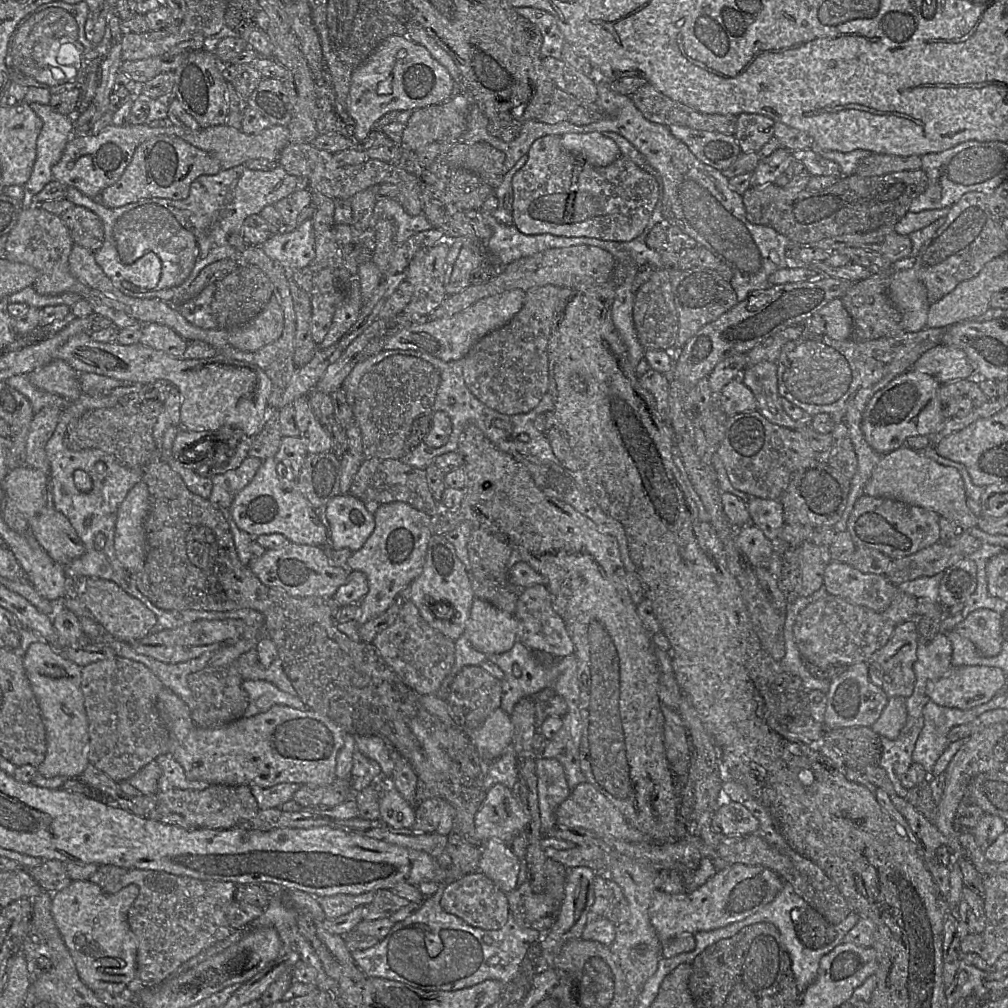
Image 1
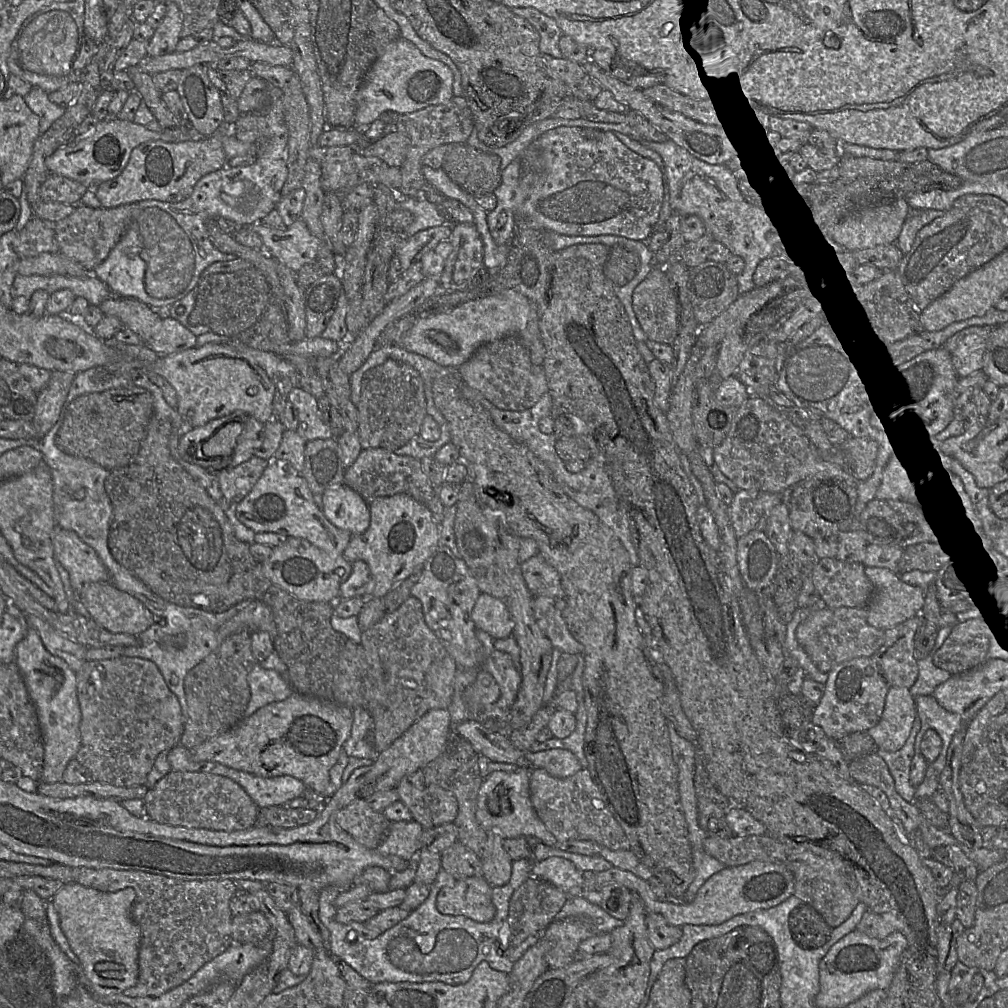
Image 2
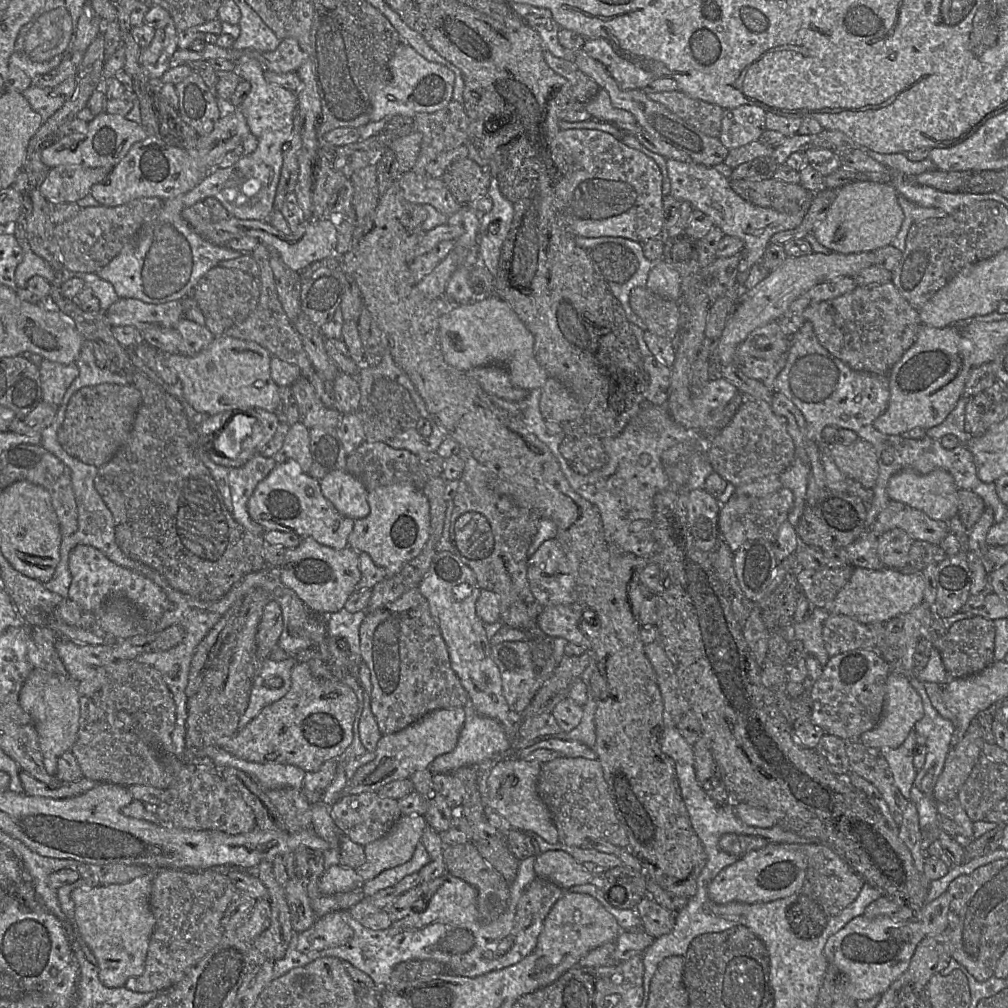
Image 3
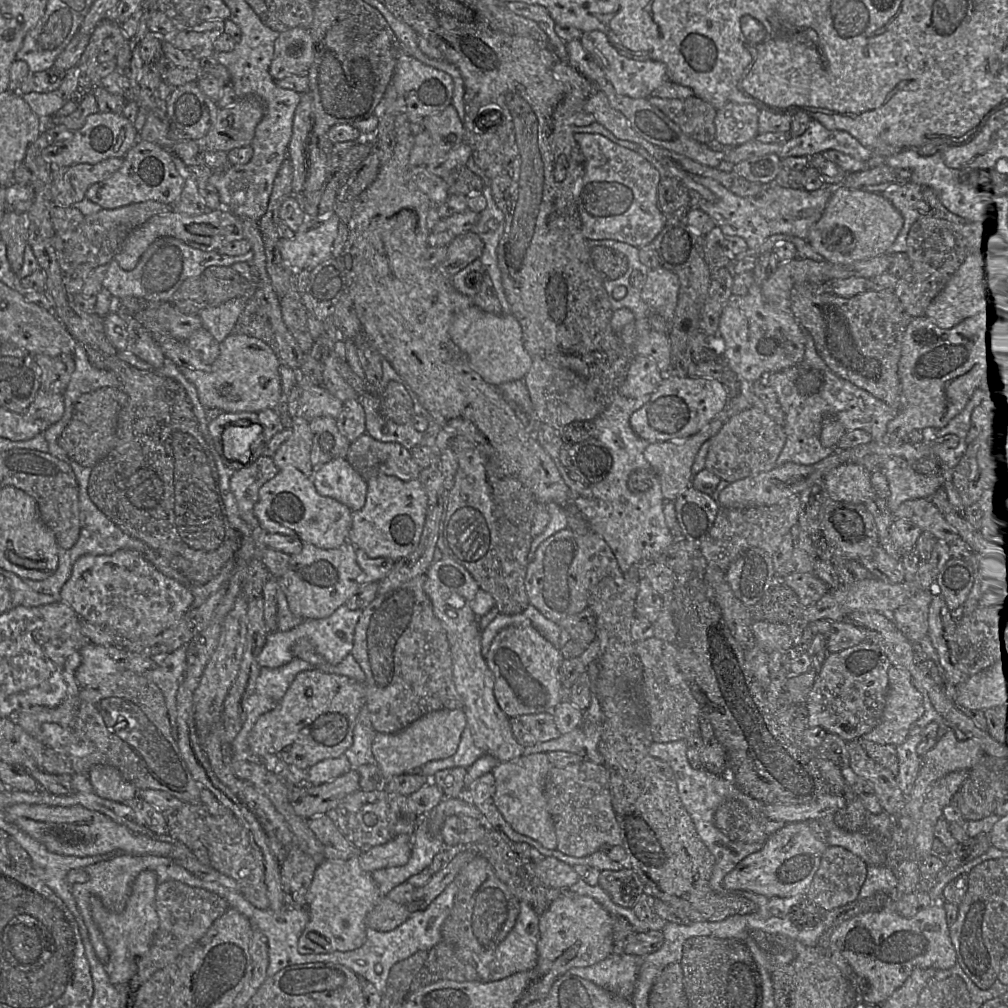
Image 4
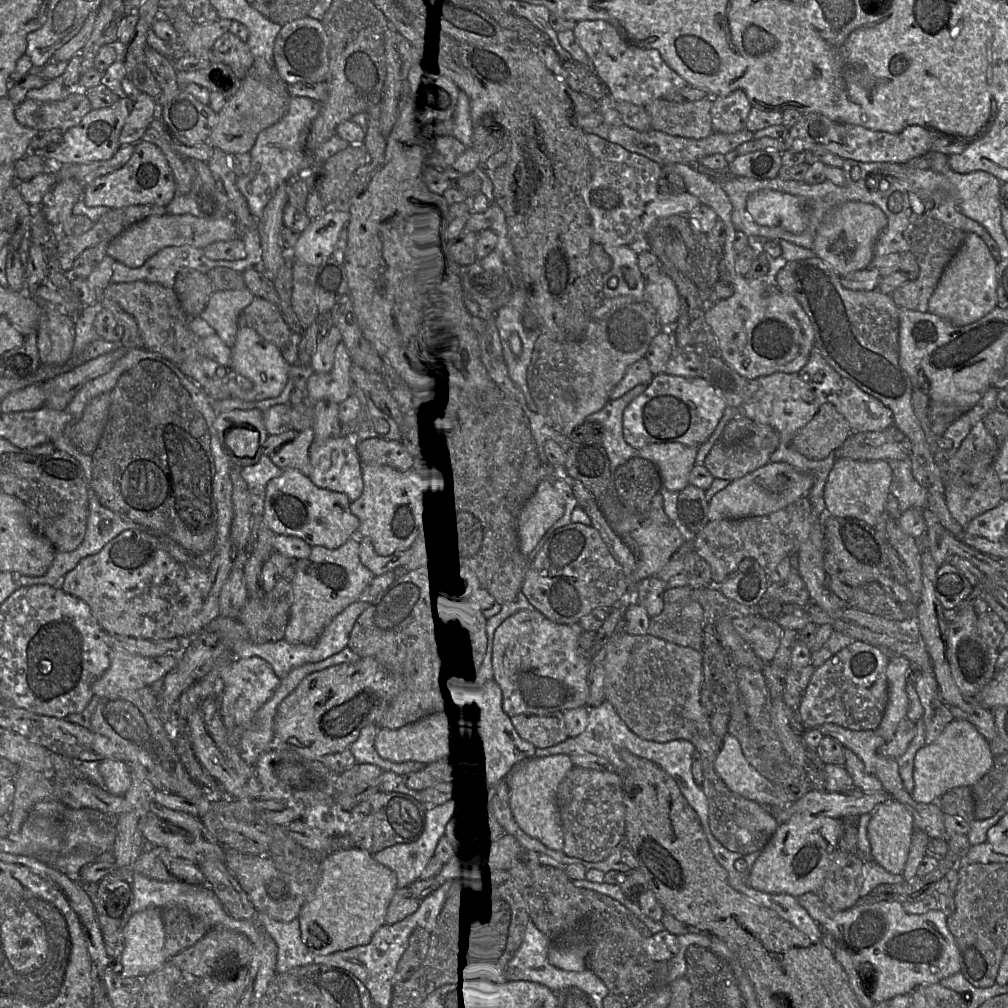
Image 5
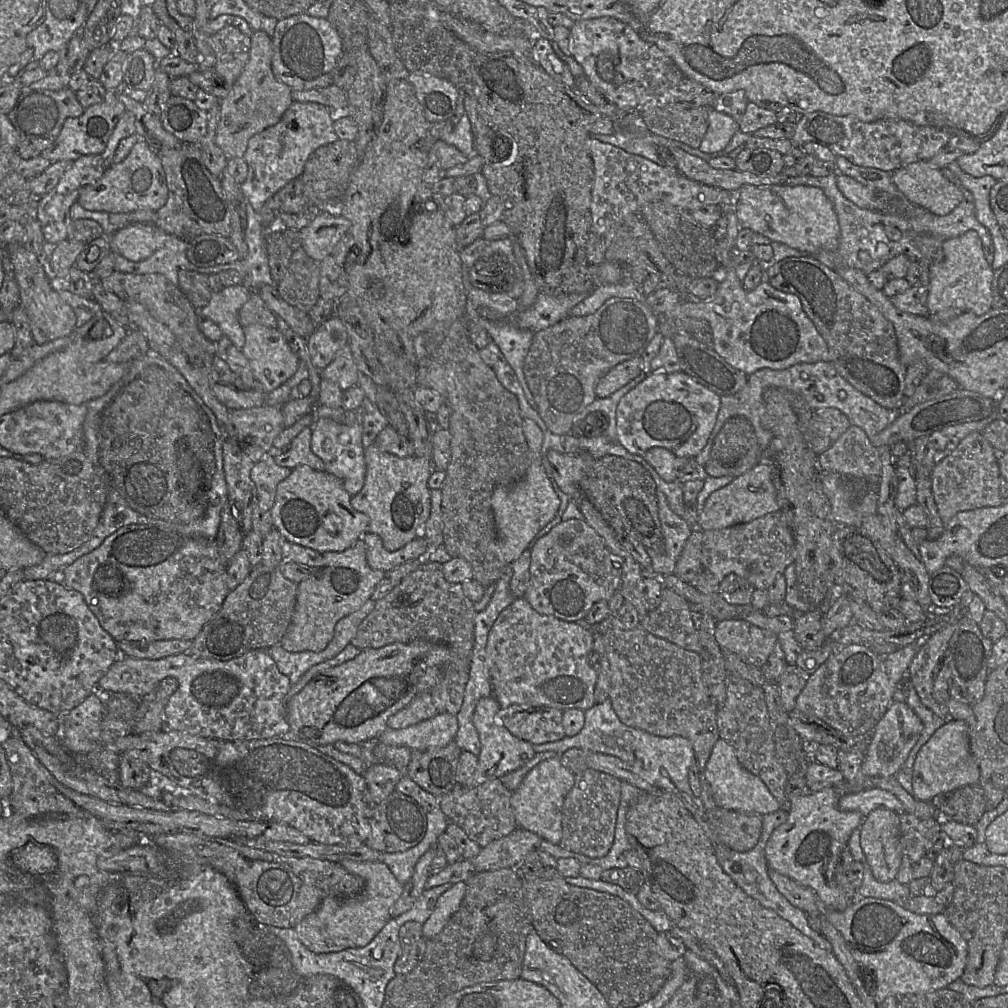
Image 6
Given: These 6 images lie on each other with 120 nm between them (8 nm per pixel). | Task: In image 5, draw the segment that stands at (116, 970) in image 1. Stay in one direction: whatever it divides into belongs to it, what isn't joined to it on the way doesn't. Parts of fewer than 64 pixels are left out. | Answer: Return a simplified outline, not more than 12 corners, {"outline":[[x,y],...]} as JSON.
{"outline":[[162,908],[124,927],[122,978],[143,979],[166,958]]}

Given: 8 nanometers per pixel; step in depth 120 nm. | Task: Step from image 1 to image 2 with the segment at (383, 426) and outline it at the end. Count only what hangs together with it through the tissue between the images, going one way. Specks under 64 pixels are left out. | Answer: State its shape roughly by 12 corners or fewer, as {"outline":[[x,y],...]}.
{"outline":[[387,360],[364,374],[362,449],[394,452],[419,435],[423,380]]}

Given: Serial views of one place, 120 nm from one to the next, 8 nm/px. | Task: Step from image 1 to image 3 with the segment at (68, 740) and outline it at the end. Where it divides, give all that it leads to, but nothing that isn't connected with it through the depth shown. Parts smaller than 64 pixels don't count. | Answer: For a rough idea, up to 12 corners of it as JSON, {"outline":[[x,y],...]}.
{"outline":[[36,668],[19,704],[46,772],[78,736],[77,683]]}

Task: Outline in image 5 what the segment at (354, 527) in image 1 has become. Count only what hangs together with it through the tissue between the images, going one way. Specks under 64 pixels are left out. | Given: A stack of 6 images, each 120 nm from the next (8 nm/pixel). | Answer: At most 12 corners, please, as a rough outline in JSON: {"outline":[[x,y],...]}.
{"outline":[[342,434],[309,449],[309,478],[319,488],[363,492],[353,438]]}

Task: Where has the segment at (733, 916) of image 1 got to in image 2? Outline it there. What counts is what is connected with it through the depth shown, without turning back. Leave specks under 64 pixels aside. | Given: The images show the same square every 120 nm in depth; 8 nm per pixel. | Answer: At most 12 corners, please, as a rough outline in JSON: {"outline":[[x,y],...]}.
{"outline":[[764,861],[723,868],[693,901],[660,901],[618,867],[598,887],[627,887],[669,924],[718,925],[794,894],[792,872]]}

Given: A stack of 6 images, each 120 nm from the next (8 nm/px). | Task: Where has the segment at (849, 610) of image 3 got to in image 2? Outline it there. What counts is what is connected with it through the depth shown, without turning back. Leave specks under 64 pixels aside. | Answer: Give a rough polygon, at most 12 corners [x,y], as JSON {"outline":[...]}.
{"outline":[[866,566],[869,625],[886,631],[921,615],[922,588]]}

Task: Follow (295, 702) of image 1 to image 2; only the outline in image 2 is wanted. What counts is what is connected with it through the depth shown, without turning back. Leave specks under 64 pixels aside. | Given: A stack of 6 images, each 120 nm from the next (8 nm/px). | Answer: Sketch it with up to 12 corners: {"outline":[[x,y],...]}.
{"outline":[[258,663],[248,675],[248,718],[287,699],[293,688]]}

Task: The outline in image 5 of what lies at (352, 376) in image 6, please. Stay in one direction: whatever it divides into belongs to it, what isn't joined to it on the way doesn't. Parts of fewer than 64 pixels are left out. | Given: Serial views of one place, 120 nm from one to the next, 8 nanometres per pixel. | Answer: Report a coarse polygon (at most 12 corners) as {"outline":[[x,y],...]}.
{"outline":[[341,341],[328,373],[307,381],[307,402],[340,404],[352,393],[352,360]]}

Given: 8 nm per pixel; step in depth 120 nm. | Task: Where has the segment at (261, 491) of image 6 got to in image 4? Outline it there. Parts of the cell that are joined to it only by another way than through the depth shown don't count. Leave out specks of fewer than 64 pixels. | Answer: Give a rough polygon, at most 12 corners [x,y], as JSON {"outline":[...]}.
{"outline":[[262,455],[231,476],[240,515],[253,529],[259,490],[279,471]]}

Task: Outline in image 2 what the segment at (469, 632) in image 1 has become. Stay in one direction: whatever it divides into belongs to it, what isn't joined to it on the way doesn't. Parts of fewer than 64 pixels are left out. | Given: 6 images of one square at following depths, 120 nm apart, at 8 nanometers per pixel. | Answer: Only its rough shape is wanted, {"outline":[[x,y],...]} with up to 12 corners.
{"outline":[[480,593],[472,610],[477,629],[494,640],[512,635],[506,604]]}

